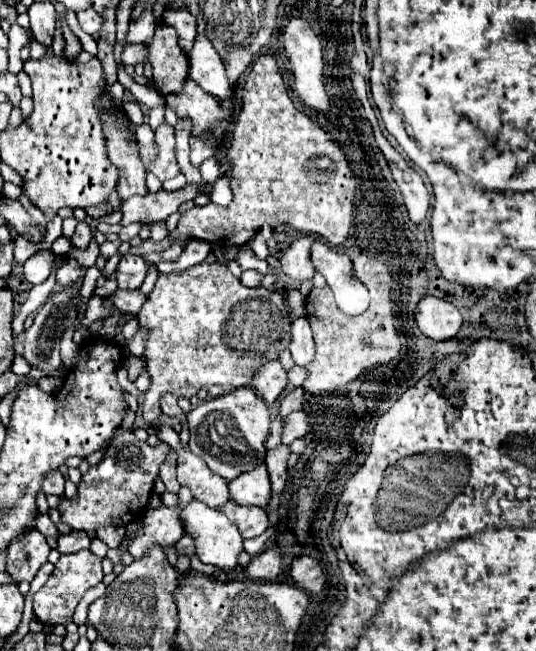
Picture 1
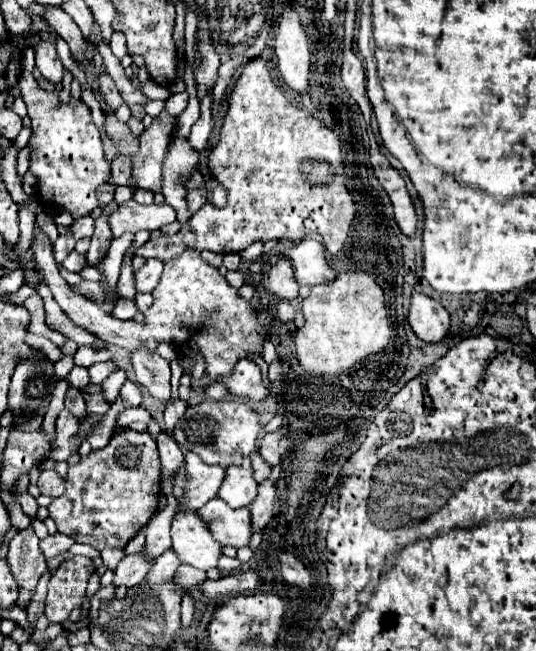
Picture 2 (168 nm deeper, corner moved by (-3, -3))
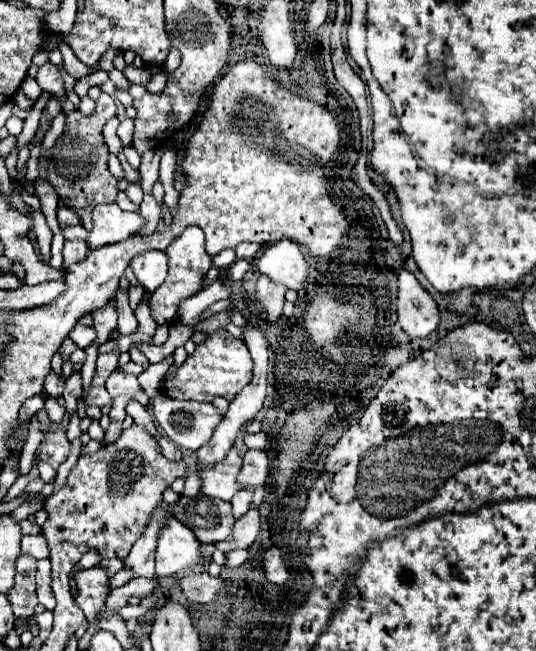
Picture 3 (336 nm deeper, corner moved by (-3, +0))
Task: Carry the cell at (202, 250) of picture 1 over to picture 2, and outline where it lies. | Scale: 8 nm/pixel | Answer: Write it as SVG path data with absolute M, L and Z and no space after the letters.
M147 259L145 265L135 273L137 291L151 293L151 285L157 285L163 273L163 263L158 259Z

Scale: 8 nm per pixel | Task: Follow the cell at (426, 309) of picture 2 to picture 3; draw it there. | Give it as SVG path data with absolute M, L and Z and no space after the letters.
M407 270L399 272L397 316L401 328L411 338L427 338L439 326L437 302Z

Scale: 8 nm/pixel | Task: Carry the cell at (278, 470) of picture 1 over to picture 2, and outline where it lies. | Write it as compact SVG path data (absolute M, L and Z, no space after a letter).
M267 479L267 481L263 481L259 485L259 493L257 493L255 501L249 507L249 511L251 511L251 523L253 523L253 533L265 529L265 525L271 519L273 505L275 505L275 483Z

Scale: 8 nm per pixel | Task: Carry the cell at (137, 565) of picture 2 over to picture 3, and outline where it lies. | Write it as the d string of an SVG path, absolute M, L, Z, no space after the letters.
M105 568L81 570L77 574L77 604L85 612L85 618L93 622L97 614L105 608L107 596L111 594L111 576Z

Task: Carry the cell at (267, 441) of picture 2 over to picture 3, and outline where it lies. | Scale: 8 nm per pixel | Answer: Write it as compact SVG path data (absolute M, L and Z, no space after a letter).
M251 448L245 452L243 456L243 470L241 470L241 488L253 486L259 488L261 484L265 484L267 476L269 476L269 458L265 450L259 448Z

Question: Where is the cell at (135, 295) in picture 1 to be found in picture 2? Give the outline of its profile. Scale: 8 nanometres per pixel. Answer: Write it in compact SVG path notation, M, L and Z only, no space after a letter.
M81 281L77 285L71 285L73 289L77 289L77 293L85 295L85 297L95 297L97 303L105 301L105 289L101 283L91 283L91 281Z

